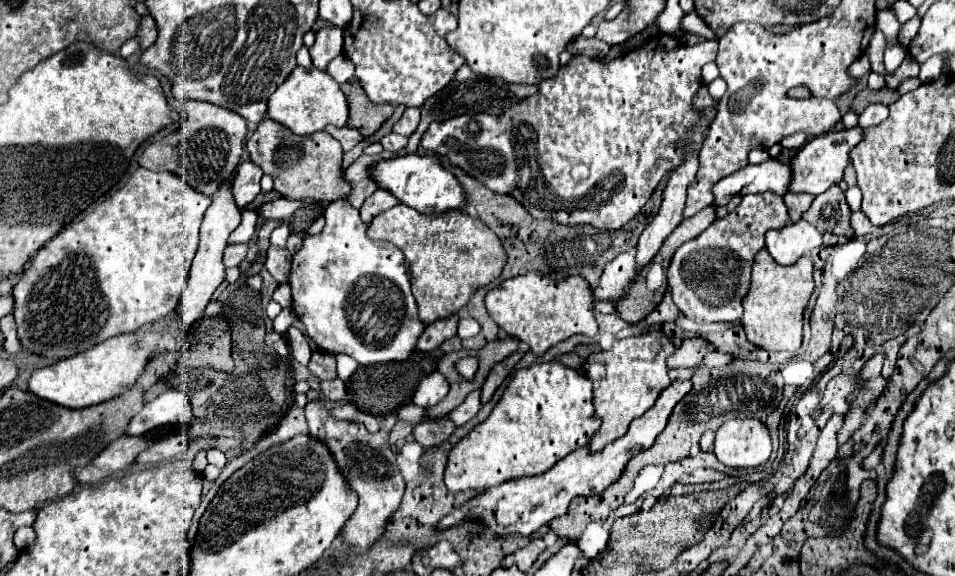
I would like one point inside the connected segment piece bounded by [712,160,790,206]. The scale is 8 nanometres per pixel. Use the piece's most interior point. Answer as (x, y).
(772, 176)

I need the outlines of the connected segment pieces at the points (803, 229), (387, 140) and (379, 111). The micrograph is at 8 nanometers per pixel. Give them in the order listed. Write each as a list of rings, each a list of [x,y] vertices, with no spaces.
[[[806,220],[786,224],[784,228],[770,230],[766,234],[766,250],[782,266],[790,266],[798,258],[808,256],[820,244],[822,234]]]
[[[388,134],[388,136],[384,136],[382,140],[382,146],[384,146],[384,150],[388,150],[388,152],[398,152],[398,150],[402,150],[406,144],[408,144],[408,138],[404,138],[404,136],[398,136],[398,134]]]
[[[358,78],[344,82],[340,88],[348,98],[348,110],[350,110],[348,126],[358,128],[364,136],[372,136],[394,112],[394,106],[372,104],[364,94],[364,90],[360,88]]]

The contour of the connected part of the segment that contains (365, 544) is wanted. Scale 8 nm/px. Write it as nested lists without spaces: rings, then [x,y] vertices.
[[[320,400],[308,402],[304,410],[306,410],[308,426],[310,426],[310,436],[328,446],[346,484],[358,494],[358,508],[340,532],[340,536],[348,544],[346,560],[352,560],[356,556],[366,554],[384,536],[392,514],[402,504],[406,482],[404,482],[404,476],[396,464],[394,450],[382,434],[378,434],[378,432],[370,434],[364,428],[364,424],[344,422],[344,420],[336,420],[332,416],[328,416],[328,412],[326,412],[328,408]]]

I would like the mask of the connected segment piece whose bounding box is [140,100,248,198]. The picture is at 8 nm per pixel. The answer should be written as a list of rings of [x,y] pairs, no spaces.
[[[188,100],[184,102],[182,128],[146,146],[140,156],[140,166],[148,170],[172,172],[184,178],[184,182],[188,182],[188,186],[192,186],[194,190],[200,190],[202,194],[212,198],[216,190],[220,190],[220,186],[234,176],[238,164],[242,162],[244,156],[242,140],[246,132],[248,126],[244,118],[240,118],[240,114],[224,110],[222,106],[210,102]]]

